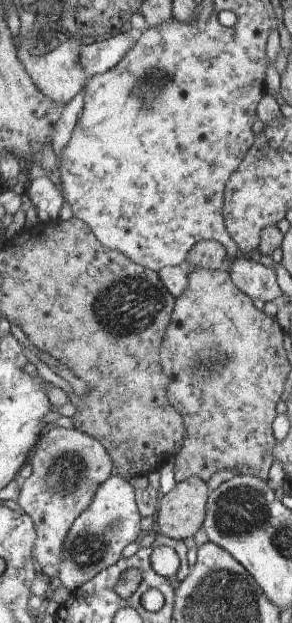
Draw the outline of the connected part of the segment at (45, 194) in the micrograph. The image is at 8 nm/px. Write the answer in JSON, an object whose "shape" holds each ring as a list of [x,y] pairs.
{"shape":[[[41,177],[30,181],[27,192],[36,207],[40,223],[52,224],[59,219],[65,197],[62,197],[64,193],[54,185],[52,177]]]}

